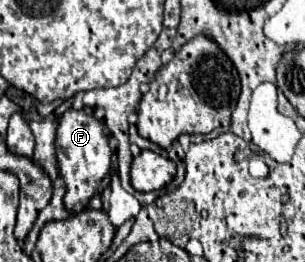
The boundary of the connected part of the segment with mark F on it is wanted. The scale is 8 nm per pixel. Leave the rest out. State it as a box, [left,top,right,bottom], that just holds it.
[56,110,112,212]

